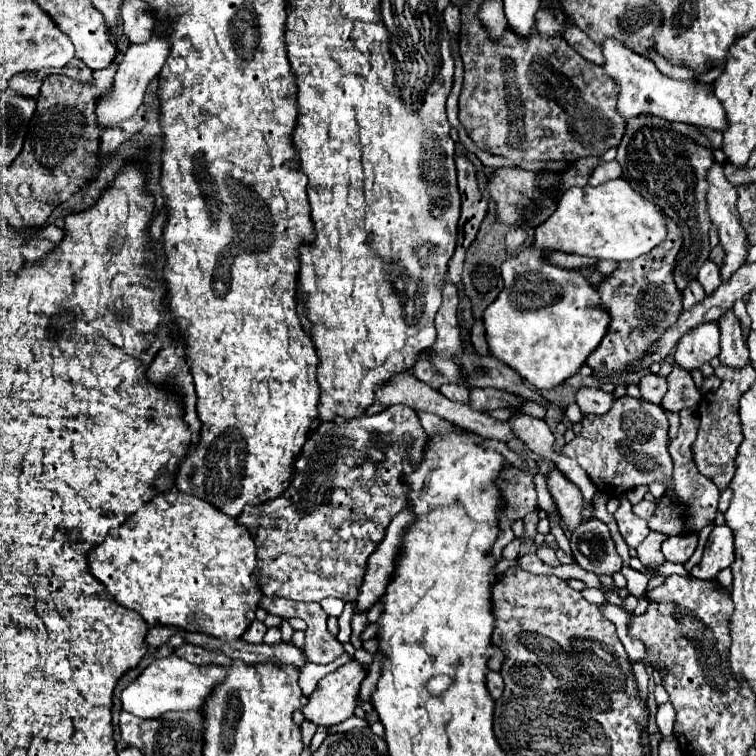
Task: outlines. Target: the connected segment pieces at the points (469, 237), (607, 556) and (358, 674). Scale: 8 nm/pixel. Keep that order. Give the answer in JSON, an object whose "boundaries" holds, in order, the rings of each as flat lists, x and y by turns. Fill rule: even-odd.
{"boundaries":[[[456,155,456,169,458,169,458,187,462,195,462,215,458,223,458,245,456,245,454,257,448,263,448,273,450,273,448,277,458,285,466,247,474,241,478,227,488,211,488,203,478,189,476,169,464,155]],[[590,519,572,531,570,537,576,563,596,575,612,575,620,571,622,559,614,547,606,523]],[[350,661,326,675,310,695,310,703,302,707,304,717,326,727,352,717,358,705,356,697,360,693,360,685,366,675,366,667,358,661]]]}

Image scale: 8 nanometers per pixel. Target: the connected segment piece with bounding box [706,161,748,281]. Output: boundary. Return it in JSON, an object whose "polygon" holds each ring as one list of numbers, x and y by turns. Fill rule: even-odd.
{"polygon":[[714,161,712,167,710,167,710,171,706,173,706,181,708,181,706,201,708,201,710,221,712,221,714,229,718,231,720,245,726,251,726,259,724,259,724,265,720,269,722,281,726,281,746,261,746,249,748,249,748,245,746,245,746,233,744,233,744,229,738,223,738,213,736,213,736,187,726,179,726,175,724,175,724,163]]}

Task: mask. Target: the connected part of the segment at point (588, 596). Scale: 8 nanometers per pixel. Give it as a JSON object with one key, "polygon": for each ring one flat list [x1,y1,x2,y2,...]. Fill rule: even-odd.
{"polygon":[[586,587,582,590,582,596,590,603,597,604,598,606,607,603,604,593,597,588]]}

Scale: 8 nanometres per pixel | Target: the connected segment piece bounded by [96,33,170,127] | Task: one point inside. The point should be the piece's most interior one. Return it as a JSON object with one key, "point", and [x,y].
{"point":[141,63]}

